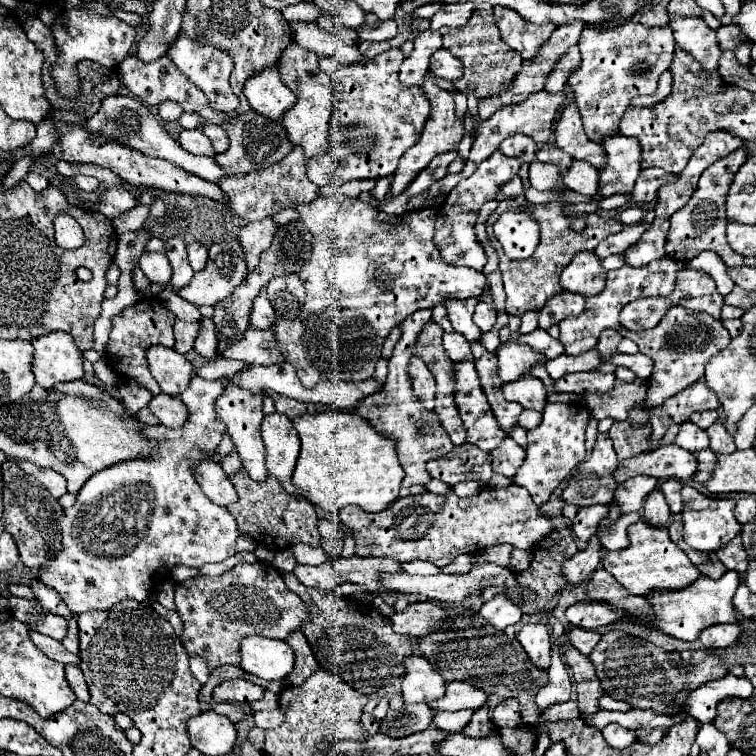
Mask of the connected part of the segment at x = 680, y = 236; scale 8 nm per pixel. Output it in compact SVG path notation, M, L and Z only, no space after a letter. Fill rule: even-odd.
M739 147L735 153L719 159L715 165L709 165L703 171L703 175L699 177L699 187L691 195L689 203L671 215L671 229L669 229L669 239L667 239L667 247L665 247L669 257L673 257L677 261L691 261L705 249L705 251L715 251L725 261L727 267L743 265L743 257L729 247L727 237L725 237L725 225L727 225L725 197L727 197L727 189L729 189L735 173L739 171L739 167L745 161L747 161L747 149ZM697 225L705 225L705 237L701 237L701 231Z

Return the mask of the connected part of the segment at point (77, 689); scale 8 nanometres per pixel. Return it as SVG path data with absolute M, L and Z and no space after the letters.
M65 665L65 677L67 677L67 683L69 683L69 687L73 689L75 697L77 697L79 701L87 703L87 701L89 701L89 689L87 689L87 683L85 683L85 679L83 679L81 669L75 667L75 665Z

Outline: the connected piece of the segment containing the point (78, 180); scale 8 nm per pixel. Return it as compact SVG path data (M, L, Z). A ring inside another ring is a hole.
M75 177L73 179L73 183L75 183L75 187L79 189L79 191L83 191L83 193L91 193L91 191L97 191L99 189L99 181L95 179L95 177Z

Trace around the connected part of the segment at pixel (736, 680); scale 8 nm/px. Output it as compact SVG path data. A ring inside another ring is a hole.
M725 675L721 679L699 685L699 689L691 691L687 697L687 713L695 717L699 723L713 723L717 717L717 705L727 697L749 699L753 693L753 685L745 677Z

